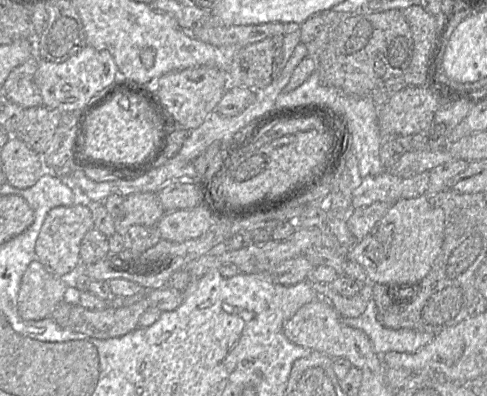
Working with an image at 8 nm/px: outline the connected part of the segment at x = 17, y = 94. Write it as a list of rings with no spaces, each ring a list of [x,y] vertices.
[[[37,56],[13,69],[2,85],[3,93],[24,109],[43,105],[43,98],[35,84],[39,66]]]

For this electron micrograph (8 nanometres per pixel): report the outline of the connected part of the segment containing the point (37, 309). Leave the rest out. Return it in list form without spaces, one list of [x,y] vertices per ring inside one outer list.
[[[38,259],[27,267],[21,280],[18,294],[18,312],[24,320],[42,320],[51,316],[57,306],[64,302],[64,294],[71,278],[59,277],[51,273]]]

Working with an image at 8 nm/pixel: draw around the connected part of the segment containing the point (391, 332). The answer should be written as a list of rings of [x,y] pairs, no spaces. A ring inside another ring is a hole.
[[[372,297],[360,316],[355,318],[341,316],[341,321],[347,326],[365,332],[374,351],[380,356],[389,351],[415,353],[435,337],[435,333],[409,328],[391,329],[383,326],[377,318],[377,307]]]

